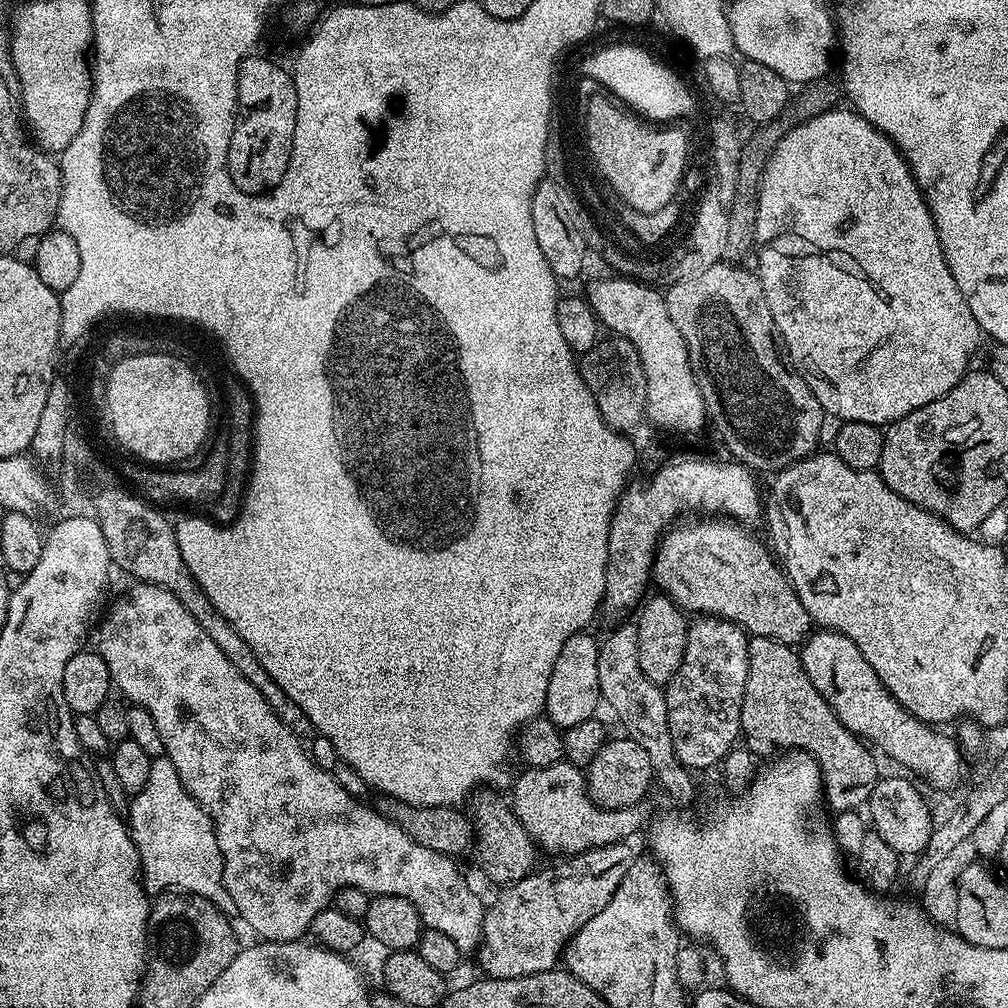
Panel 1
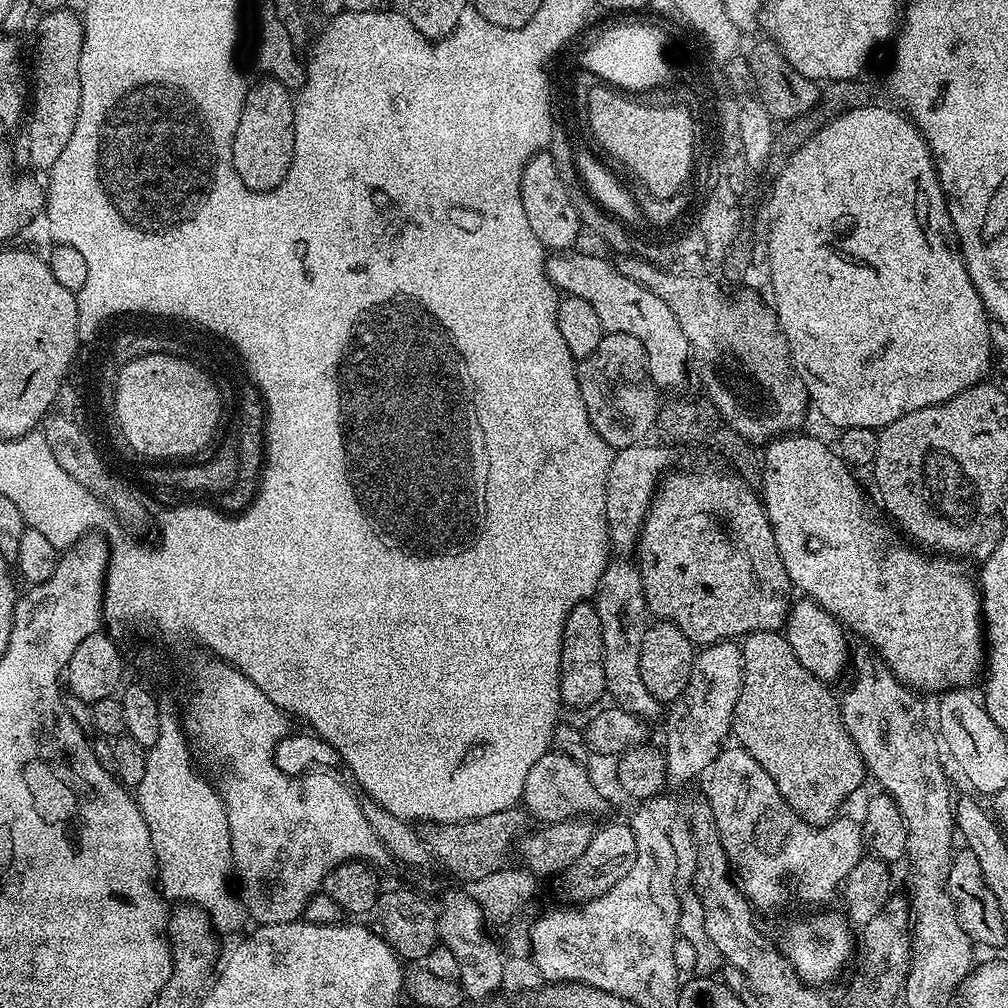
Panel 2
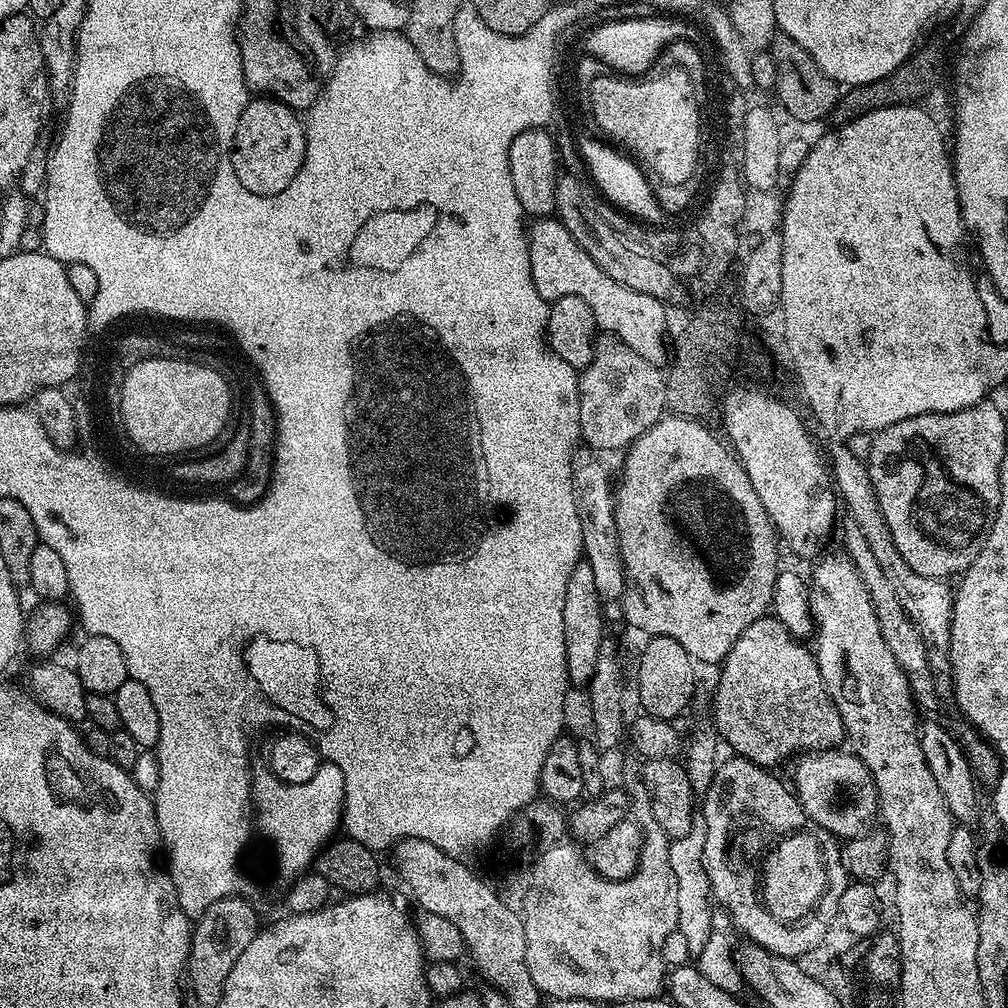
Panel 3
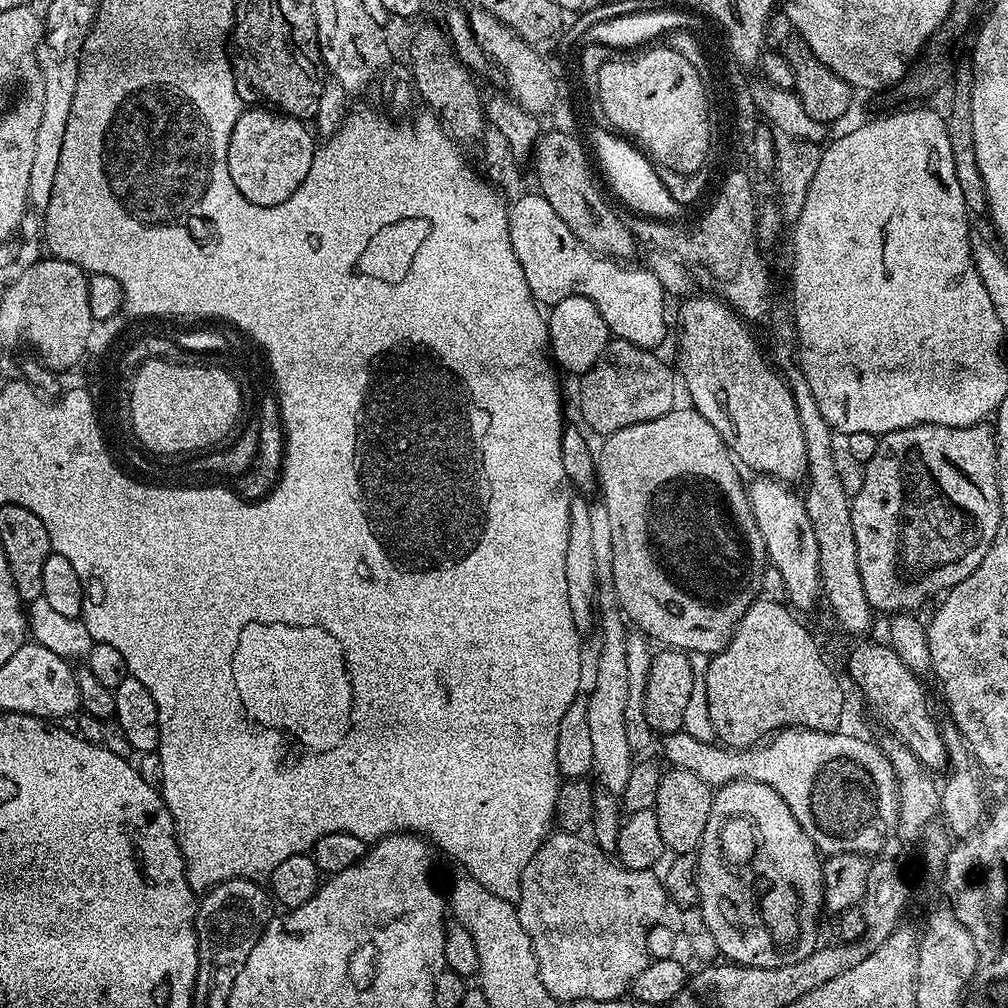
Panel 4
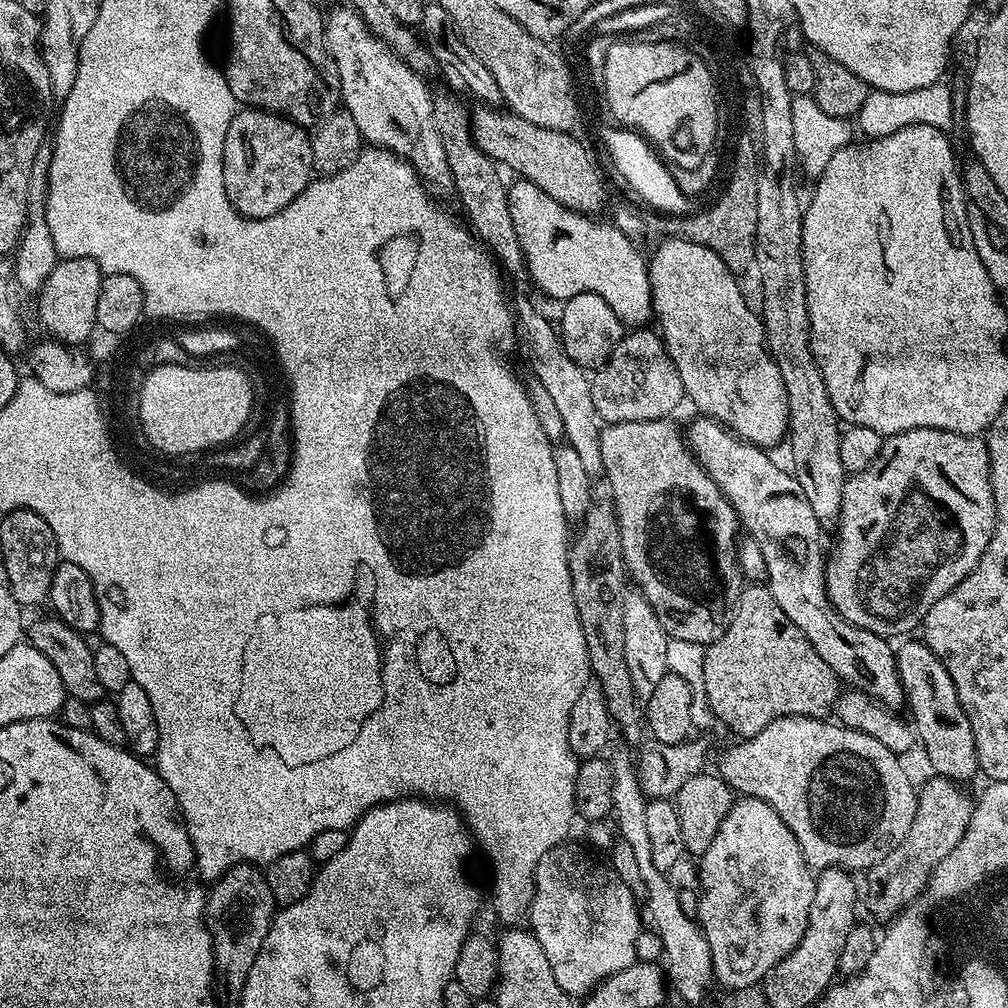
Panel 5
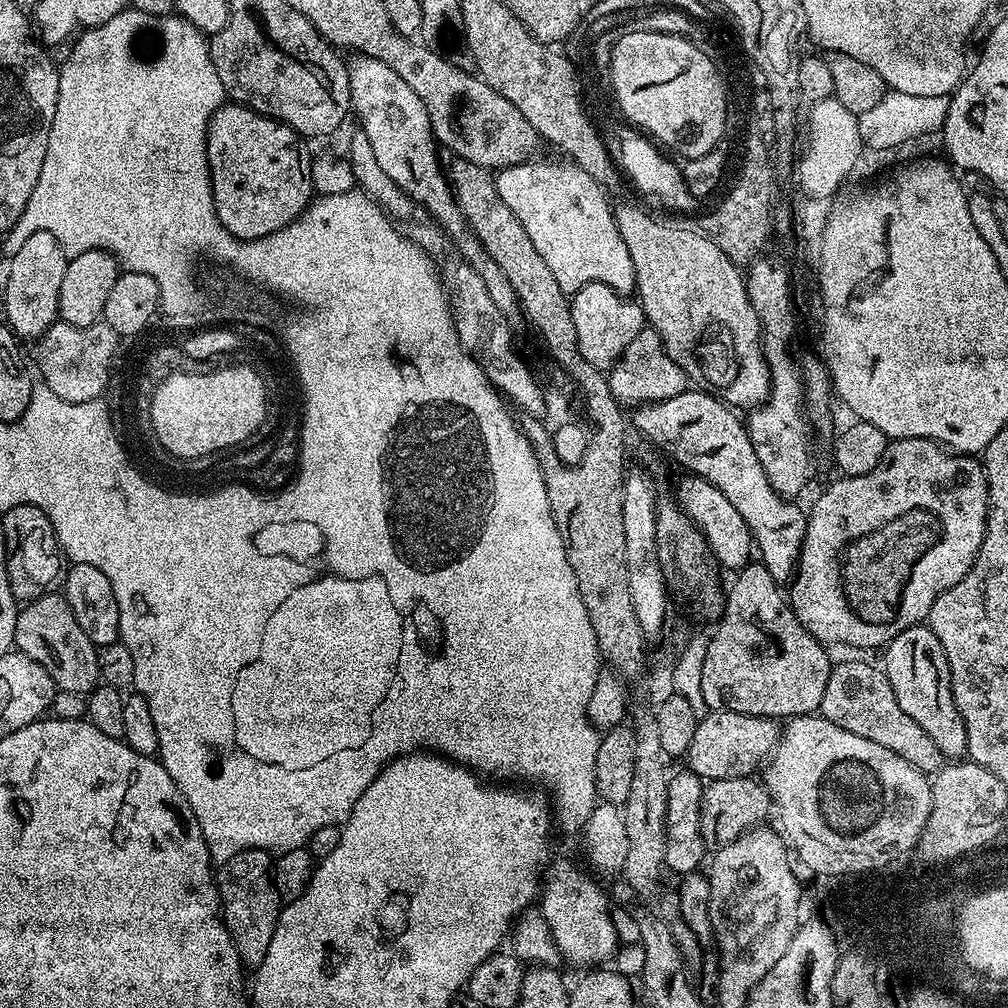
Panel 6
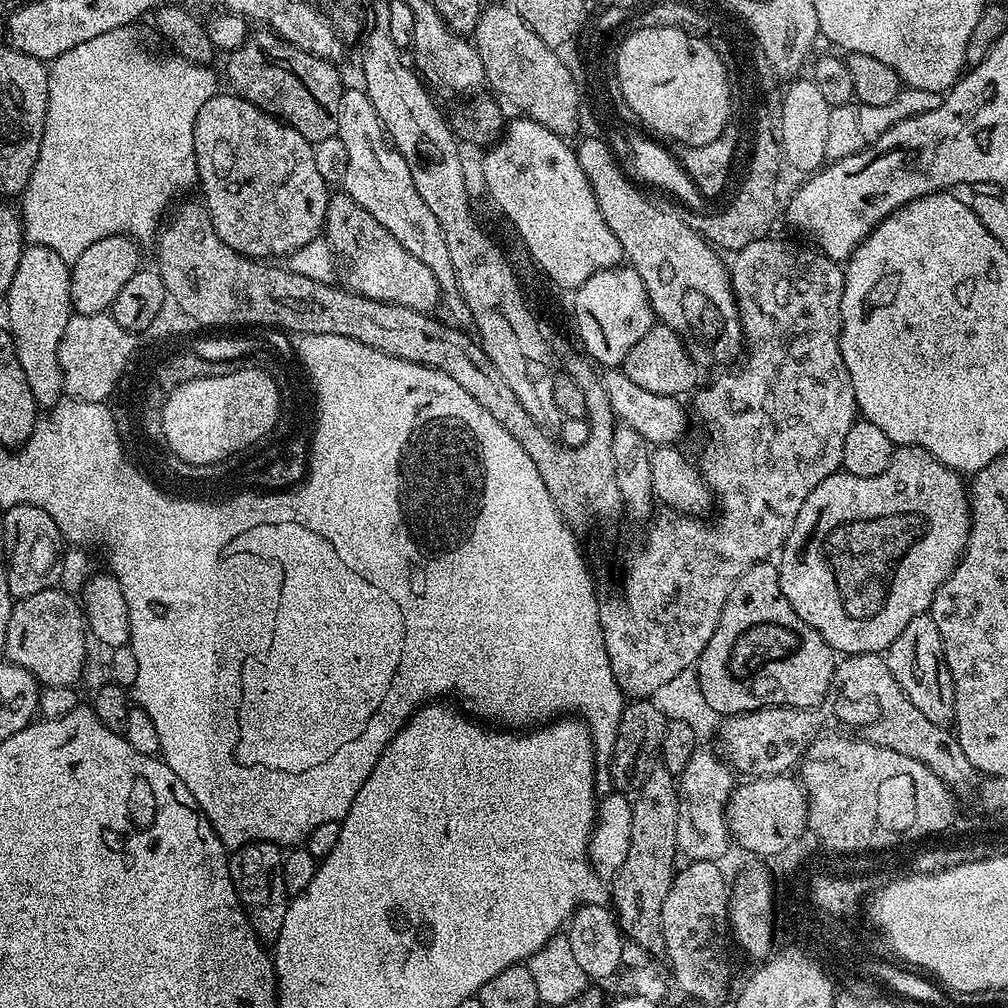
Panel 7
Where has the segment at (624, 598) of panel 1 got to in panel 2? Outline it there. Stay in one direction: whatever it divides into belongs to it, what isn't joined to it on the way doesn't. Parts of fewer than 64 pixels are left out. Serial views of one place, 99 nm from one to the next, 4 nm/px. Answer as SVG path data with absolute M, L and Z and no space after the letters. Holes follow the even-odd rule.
M647 443L632 444L628 448L619 449L613 455L610 462L610 474L606 478L606 494L604 495L604 518L608 526L608 539L611 547L616 548L617 553L628 554L636 547L636 541L640 538L640 528L644 525L644 519L648 513L648 507L652 505L652 497L666 470L673 467L672 456L667 452L667 447L647 448Z

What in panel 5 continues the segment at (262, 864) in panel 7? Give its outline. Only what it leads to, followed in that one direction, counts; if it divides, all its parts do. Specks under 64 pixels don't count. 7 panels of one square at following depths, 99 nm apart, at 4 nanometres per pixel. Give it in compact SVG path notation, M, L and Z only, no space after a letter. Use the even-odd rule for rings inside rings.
M235 864L211 885L204 905L204 923L212 939L219 979L224 979L232 994L244 989L244 980L250 974L250 966L254 966L254 958L258 958L258 950L262 950L262 942L277 911L267 875L257 865Z

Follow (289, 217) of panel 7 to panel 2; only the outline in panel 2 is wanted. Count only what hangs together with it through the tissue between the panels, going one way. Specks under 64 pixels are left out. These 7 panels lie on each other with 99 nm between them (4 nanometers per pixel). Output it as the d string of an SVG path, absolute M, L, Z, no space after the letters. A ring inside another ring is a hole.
M267 78L261 79L261 84L256 84L248 92L248 97L243 97L242 107L239 109L240 121L235 121L234 131L230 136L232 161L238 178L250 190L255 192L271 192L284 181L294 158L294 138L296 137L296 109L294 107L293 93L284 84Z

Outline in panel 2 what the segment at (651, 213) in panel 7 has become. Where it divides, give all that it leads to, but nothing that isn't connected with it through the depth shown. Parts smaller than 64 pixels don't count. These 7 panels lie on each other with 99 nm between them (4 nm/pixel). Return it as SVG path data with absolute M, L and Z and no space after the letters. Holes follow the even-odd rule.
M789 434L773 439L763 449L760 470L762 482L764 483L762 503L764 509L768 512L768 521L774 530L774 542L778 542L778 554L782 554L782 566L786 570L788 579L792 581L799 591L800 588L804 591L801 593L807 599L813 600L815 604L822 606L835 620L839 620L849 633L857 632L864 639L861 641L871 648L876 655L881 656L886 667L909 688L919 690L921 693L936 692L935 694L940 694L945 689L967 689L972 686L972 683L976 680L976 675L978 675L978 680L978 677L986 668L986 629L982 623L980 590L977 581L973 577L972 580L968 577L968 572L960 565L961 561L959 559L949 558L943 554L929 554L927 551L921 550L908 542L896 544L897 533L887 523L884 523L885 525L879 524L868 513L868 508L864 505L864 496L860 493L860 488L856 485L855 478L852 477L855 475L850 471L848 465L836 455L829 445L827 448L822 441L815 440L812 436L800 435L804 434Z

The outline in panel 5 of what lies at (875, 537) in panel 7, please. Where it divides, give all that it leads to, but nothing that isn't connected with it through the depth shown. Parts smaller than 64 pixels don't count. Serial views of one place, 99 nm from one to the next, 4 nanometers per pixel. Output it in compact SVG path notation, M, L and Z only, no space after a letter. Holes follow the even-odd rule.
M915 428L885 439L878 458L844 481L842 510L834 529L836 549L824 565L830 602L846 622L885 638L903 637L921 627L924 616L962 578L978 566L996 525L990 454L980 436L963 436L944 428Z

